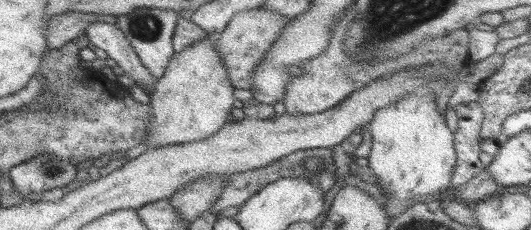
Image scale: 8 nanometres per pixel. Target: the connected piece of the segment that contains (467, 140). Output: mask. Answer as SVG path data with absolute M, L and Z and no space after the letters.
M474 102L454 106L458 128L453 133L453 149L456 163L452 168L450 187L461 186L484 166L478 160L480 155L479 129L482 123L482 112Z

